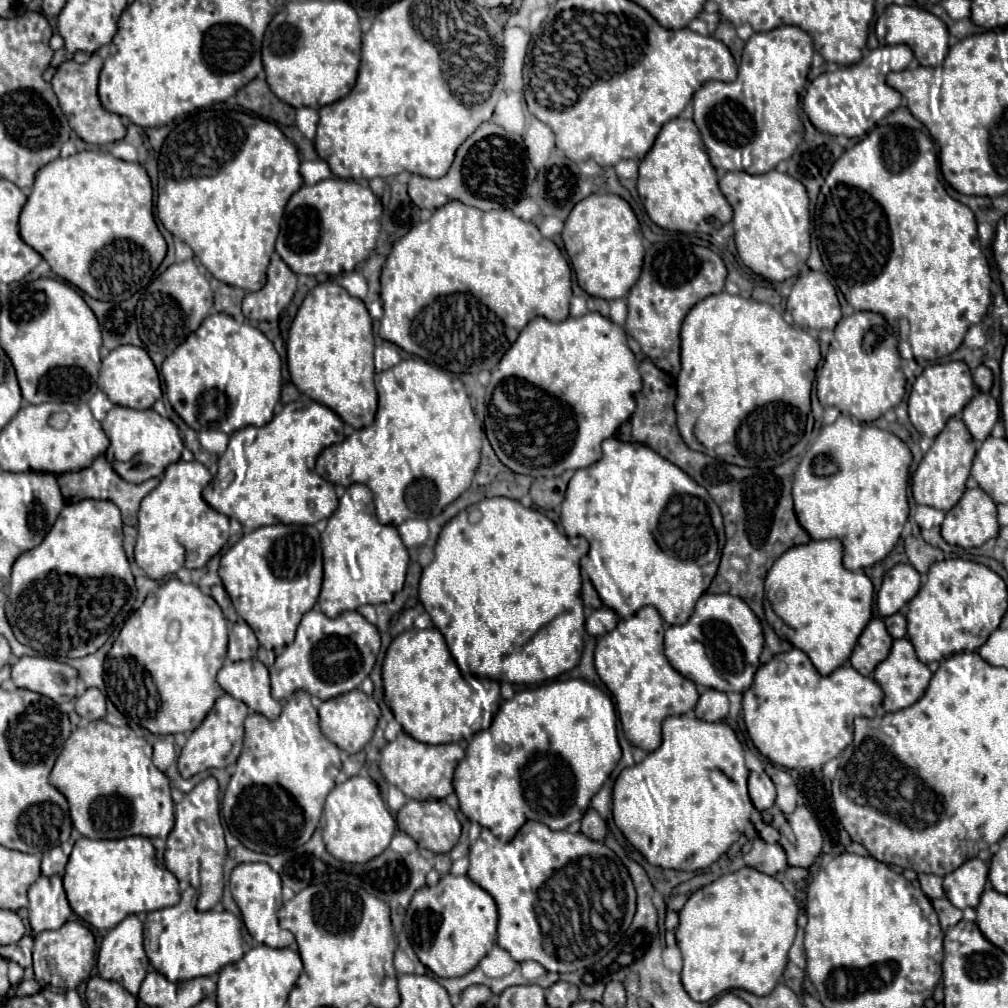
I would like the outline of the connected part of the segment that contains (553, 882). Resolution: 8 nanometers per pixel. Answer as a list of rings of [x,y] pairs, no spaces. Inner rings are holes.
[[[528,820],[510,842],[500,842],[490,830],[484,828],[480,838],[470,846],[468,876],[494,896],[498,907],[496,945],[478,964],[478,968],[490,978],[512,974],[518,962],[524,960],[534,960],[546,970],[558,974],[588,968],[604,958],[620,942],[636,912],[636,890],[632,878],[628,876],[622,860],[616,858],[616,854],[604,842],[588,840],[582,832],[570,834],[568,830],[550,830],[546,824],[536,820]],[[604,892],[612,892],[616,900],[612,910],[604,906]]]

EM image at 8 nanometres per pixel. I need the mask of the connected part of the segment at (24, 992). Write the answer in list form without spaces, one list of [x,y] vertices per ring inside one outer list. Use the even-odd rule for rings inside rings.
[[[22,980],[18,986],[12,986],[8,990],[6,998],[12,998],[12,996],[30,996],[30,994],[36,994],[38,990],[40,990],[40,986],[38,986],[36,980]]]

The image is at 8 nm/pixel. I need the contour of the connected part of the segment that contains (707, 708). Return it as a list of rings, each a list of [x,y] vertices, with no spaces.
[[[706,688],[700,694],[700,700],[694,708],[694,714],[706,722],[718,722],[728,714],[728,708],[730,708],[730,702],[728,702],[728,696],[724,692]]]

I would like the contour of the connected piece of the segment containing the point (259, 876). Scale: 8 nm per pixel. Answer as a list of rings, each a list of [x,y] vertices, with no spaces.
[[[264,862],[238,864],[230,876],[230,890],[232,890],[232,896],[234,896],[240,912],[242,912],[248,932],[258,942],[274,946],[274,948],[284,948],[294,942],[294,934],[288,930],[282,930],[278,926],[277,912],[283,902],[282,880],[280,876],[276,876],[276,872],[272,872],[272,868],[268,868],[268,864],[264,864]]]

